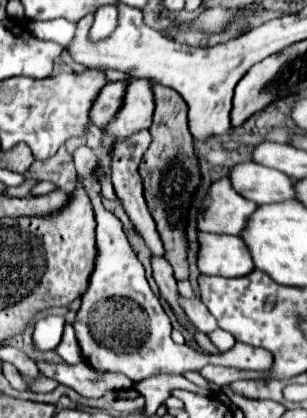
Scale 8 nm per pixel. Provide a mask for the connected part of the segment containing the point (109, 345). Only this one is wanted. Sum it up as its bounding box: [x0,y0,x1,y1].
[73,183,273,383]

